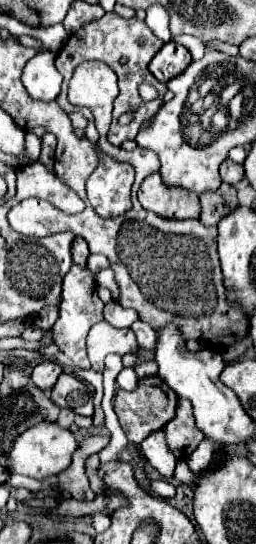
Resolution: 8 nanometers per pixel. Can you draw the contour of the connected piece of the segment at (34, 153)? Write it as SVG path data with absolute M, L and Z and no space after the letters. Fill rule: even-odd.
M26 131L26 149L28 149L28 157L32 157L32 159L40 157L42 139L38 135L34 135L32 131Z

